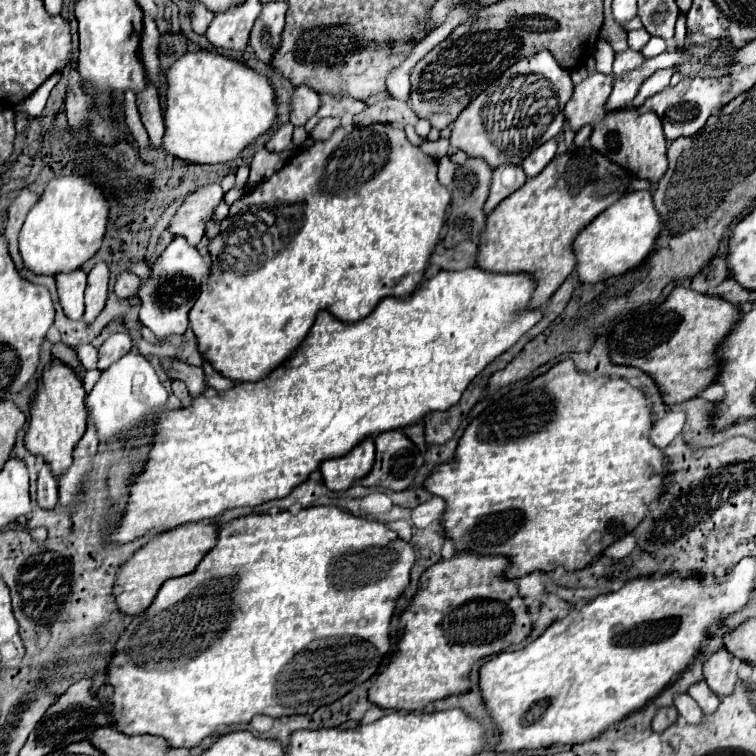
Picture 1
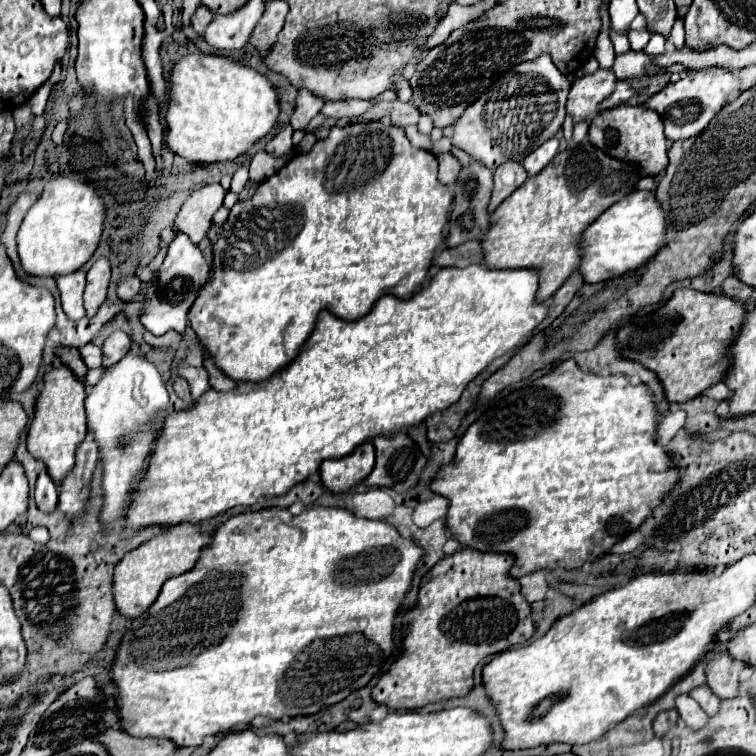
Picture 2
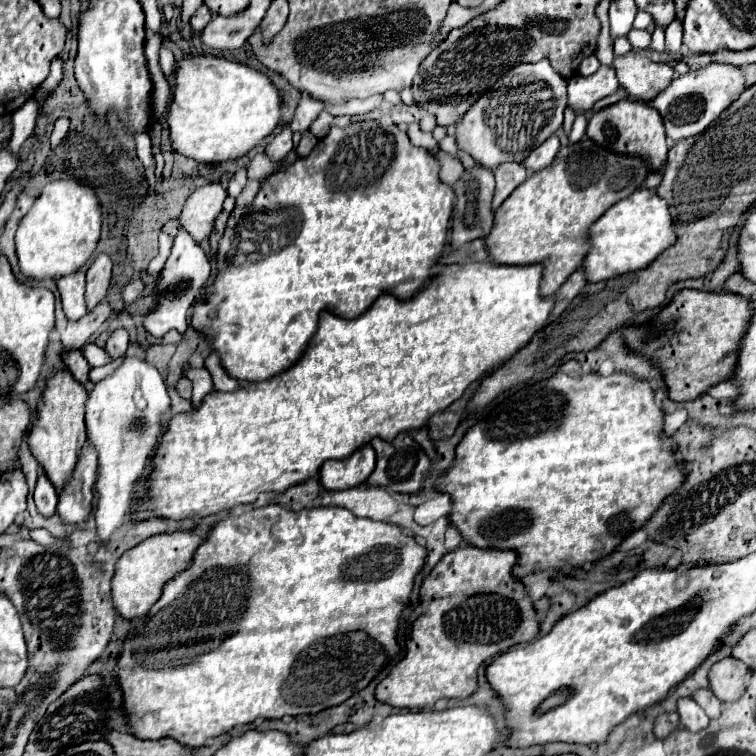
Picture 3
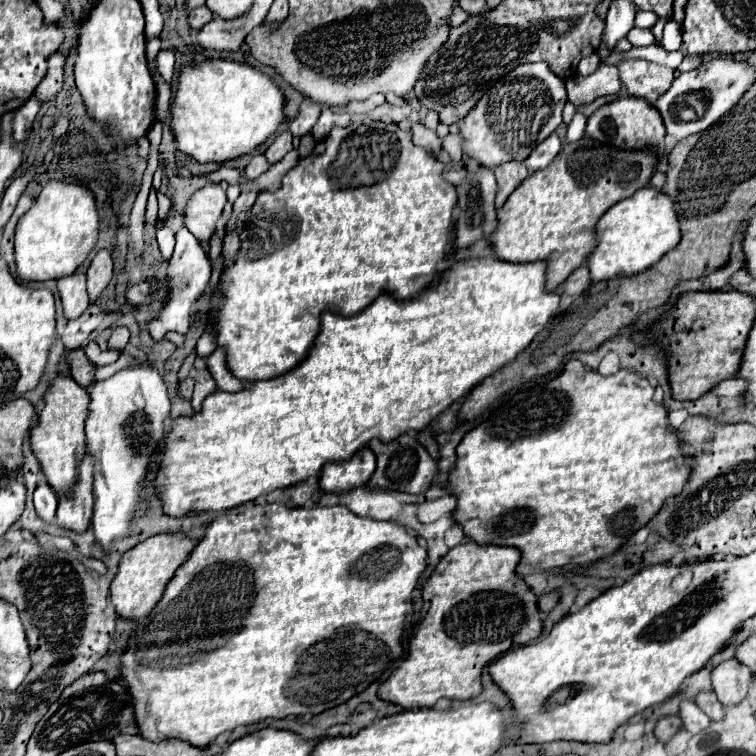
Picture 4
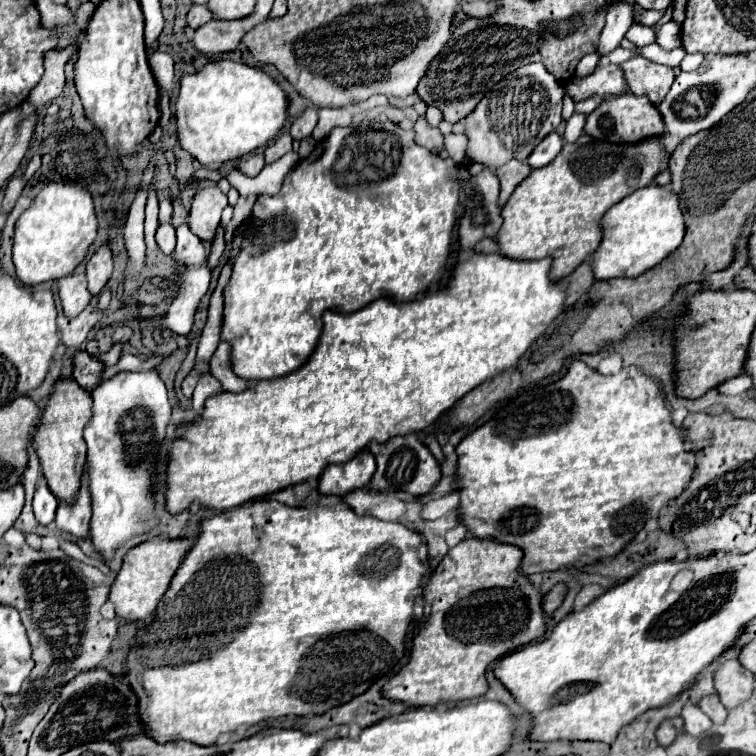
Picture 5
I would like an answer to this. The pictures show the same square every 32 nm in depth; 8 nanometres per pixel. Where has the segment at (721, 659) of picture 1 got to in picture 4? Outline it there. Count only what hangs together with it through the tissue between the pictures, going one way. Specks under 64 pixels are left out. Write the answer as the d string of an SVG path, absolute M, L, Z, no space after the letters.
M736 658L724 660L712 670L712 686L724 706L740 704L748 696L750 684L752 672L744 668Z

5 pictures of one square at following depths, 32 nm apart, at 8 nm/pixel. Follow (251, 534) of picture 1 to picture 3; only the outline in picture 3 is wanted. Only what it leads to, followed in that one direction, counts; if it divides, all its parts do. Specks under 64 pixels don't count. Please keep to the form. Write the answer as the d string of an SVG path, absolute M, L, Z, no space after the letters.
M270 504L270 506L264 506L264 508L252 508L248 506L246 510L242 510L240 514L228 514L226 518L218 520L206 540L198 546L192 562L186 566L186 570L182 570L180 574L176 574L172 580L166 582L164 586L164 592L160 596L160 600L150 608L150 618L148 620L136 620L134 622L134 630L128 634L126 642L124 642L124 650L120 654L120 660L118 660L118 680L120 680L120 686L124 690L124 706L128 708L126 712L130 714L130 724L134 728L134 734L138 738L148 738L148 740L160 740L160 738L174 738L174 740L180 740L182 744L190 746L190 748L200 748L206 744L208 738L216 738L224 732L230 732L234 726L242 726L242 724L252 724L256 718L282 718L282 716L298 716L298 714L318 714L326 708L332 708L332 706L338 706L342 704L344 700L348 700L352 694L364 690L376 676L380 676L384 670L388 670L390 666L396 664L398 656L400 656L400 646L398 646L398 628L400 628L400 620L402 620L402 612L406 608L410 608L410 594L412 594L412 588L414 588L414 580L418 576L418 572L422 570L424 566L424 560L426 560L426 548L422 548L414 536L406 536L402 532L400 526L396 524L390 524L390 522L376 522L376 520L370 520L370 518L356 518L348 508L342 508L342 506L316 506L316 508L304 508L300 512L294 512L294 510L288 510L284 508L282 504Z

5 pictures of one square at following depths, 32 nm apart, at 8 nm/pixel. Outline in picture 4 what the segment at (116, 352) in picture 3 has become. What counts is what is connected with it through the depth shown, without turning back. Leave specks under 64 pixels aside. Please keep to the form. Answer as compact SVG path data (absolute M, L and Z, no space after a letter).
M114 328L114 334L110 336L110 348L118 348L122 350L126 344L128 344L128 338L130 338L130 330L128 328Z

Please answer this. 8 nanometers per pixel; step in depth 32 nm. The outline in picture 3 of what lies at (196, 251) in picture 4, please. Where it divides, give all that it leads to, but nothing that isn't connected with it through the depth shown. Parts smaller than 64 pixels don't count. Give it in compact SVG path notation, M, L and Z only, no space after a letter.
M180 230L178 236L174 238L172 254L166 260L164 270L162 270L162 280L158 284L158 290L160 290L158 306L144 318L144 328L154 338L162 338L168 330L178 330L180 334L184 334L188 328L194 302L200 298L202 290L206 288L208 278L210 278L210 262L204 250L196 244L196 240L192 240L192 236L188 236L188 232Z

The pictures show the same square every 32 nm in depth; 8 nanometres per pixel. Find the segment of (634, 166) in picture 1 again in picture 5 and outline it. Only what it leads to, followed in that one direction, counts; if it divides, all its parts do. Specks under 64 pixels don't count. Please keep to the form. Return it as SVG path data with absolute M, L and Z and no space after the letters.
M632 92L604 98L600 106L596 106L594 112L586 116L584 132L608 140L608 142L640 142L650 136L662 136L664 134L664 120L658 112L658 106L652 104L646 96L636 96Z

